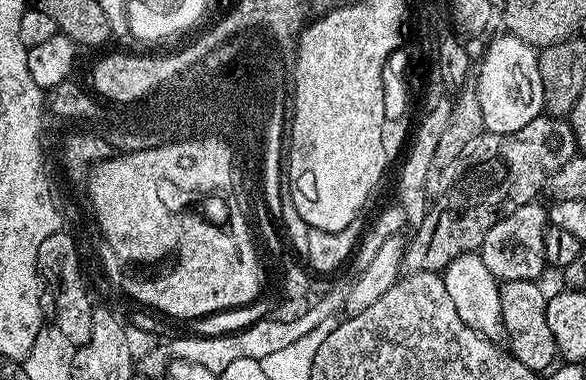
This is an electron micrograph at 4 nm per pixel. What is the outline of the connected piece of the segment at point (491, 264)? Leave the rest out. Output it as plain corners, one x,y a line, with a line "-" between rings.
536,200
530,201
525,206
519,206
514,212
500,217
494,224
494,228
490,228
490,232
486,232
484,243
480,245
478,253
493,276
501,283
513,282
514,280
536,282
539,279
539,274
546,270
544,261
544,231
548,229
550,223
547,209
543,205
540,207
538,202

